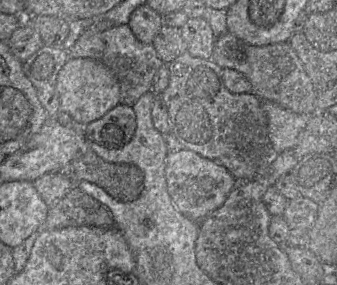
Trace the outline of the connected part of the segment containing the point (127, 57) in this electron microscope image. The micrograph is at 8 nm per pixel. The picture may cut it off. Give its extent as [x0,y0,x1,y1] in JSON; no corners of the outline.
[68,24,164,106]

